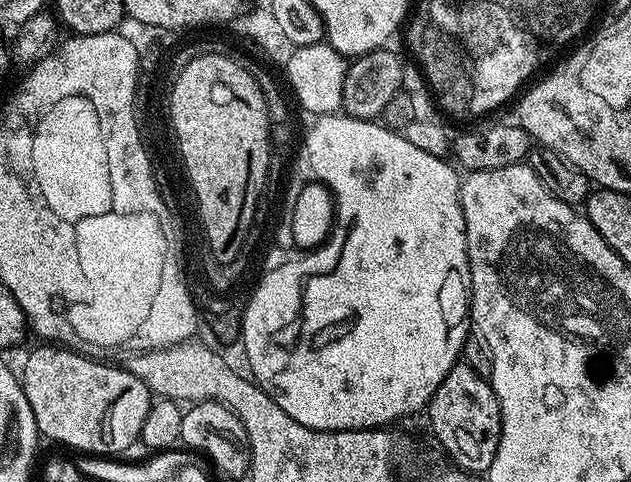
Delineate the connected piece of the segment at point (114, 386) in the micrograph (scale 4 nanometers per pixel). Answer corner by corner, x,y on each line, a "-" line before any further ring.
52,343
41,344
41,349
36,349
24,361
24,377
22,373
22,384
24,386
24,394
30,403
30,411
34,411
34,419
36,427
41,438
49,437
52,441
57,441
60,445
69,445
72,449
81,449
79,452
84,455
120,455
123,449
128,449
132,444
141,440
140,432
146,421
147,413
150,411
154,402
154,394
146,387
146,383
142,383
142,379
138,379
132,375
127,368
115,369
112,365
103,365
100,361
91,361
88,357
83,357
80,353
71,353
68,347
57,347

